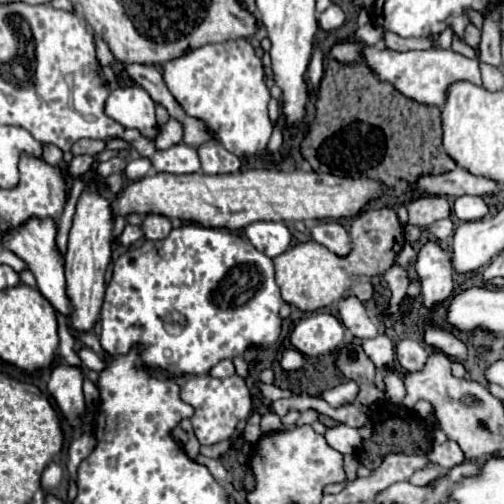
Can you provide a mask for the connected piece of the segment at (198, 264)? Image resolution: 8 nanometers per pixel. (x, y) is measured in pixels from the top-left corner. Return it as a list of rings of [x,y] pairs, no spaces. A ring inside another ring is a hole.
[[[185,223],[185,225],[177,227],[177,229],[173,229],[169,233],[169,237],[165,237],[161,241],[145,241],[139,249],[127,251],[117,259],[115,269],[113,269],[113,279],[107,285],[107,291],[105,291],[105,301],[103,301],[103,309],[101,309],[101,333],[99,333],[99,339],[101,339],[101,347],[111,355],[127,353],[133,343],[143,343],[143,345],[147,345],[147,349],[141,355],[145,365],[149,365],[153,369],[167,371],[171,375],[179,375],[179,373],[205,375],[219,361],[243,355],[249,345],[275,345],[279,335],[281,335],[281,319],[279,319],[279,307],[281,305],[283,305],[283,299],[281,299],[279,287],[275,283],[271,257],[257,251],[249,243],[249,239],[243,237],[241,233],[235,233],[235,231],[229,231],[229,229],[203,227],[203,225],[197,225],[197,223]]]

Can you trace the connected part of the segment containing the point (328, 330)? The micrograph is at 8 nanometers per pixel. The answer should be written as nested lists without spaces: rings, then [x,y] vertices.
[[[309,313],[305,315],[291,333],[291,345],[303,355],[319,357],[325,351],[333,351],[343,339],[345,327],[331,313]]]

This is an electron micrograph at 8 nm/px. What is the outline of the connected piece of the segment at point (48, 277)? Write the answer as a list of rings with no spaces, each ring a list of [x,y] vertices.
[[[29,219],[23,227],[5,233],[5,249],[13,251],[17,257],[21,257],[27,263],[27,267],[37,279],[37,289],[61,315],[69,319],[69,313],[73,313],[73,307],[69,305],[69,297],[65,293],[65,257],[61,255],[57,247],[55,235],[57,235],[57,229],[51,219]]]

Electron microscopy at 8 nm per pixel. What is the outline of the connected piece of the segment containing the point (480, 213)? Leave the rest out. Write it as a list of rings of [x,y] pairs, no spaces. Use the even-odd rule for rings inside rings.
[[[463,195],[463,197],[457,197],[455,201],[455,215],[461,221],[481,221],[481,217],[485,217],[487,213],[489,213],[489,207],[481,197]]]

